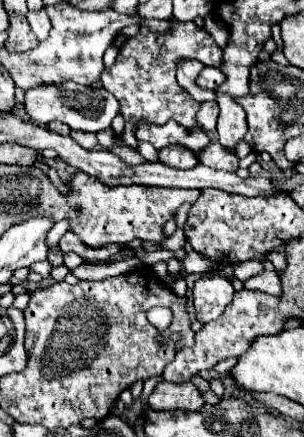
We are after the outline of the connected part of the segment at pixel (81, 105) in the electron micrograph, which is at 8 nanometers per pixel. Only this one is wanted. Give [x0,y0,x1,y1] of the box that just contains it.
[26,82,118,132]

